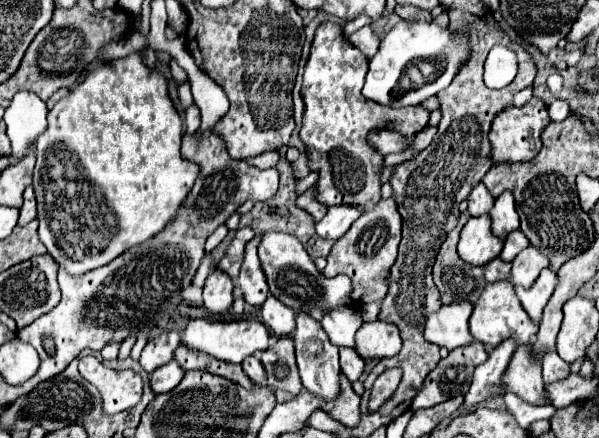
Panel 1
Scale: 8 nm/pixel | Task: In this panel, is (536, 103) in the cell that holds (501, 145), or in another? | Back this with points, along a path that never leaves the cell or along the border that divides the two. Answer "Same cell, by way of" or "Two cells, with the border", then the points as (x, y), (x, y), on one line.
Same cell, by way of (531, 119)

